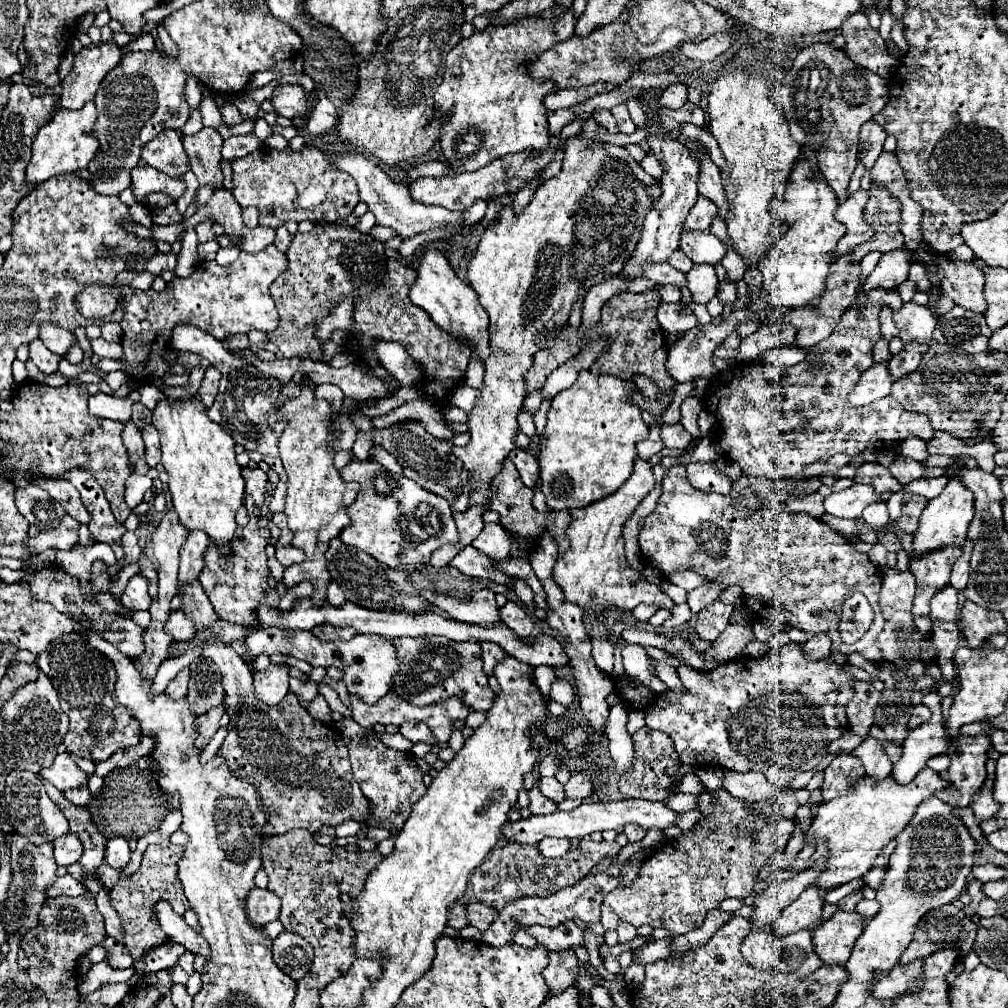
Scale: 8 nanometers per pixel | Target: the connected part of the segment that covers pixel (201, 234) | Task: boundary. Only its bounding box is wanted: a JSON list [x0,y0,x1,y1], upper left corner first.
[197,218,215,242]

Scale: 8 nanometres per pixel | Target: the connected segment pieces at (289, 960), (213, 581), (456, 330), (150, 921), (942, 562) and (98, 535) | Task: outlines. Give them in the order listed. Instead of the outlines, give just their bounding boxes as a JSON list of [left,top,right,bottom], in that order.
[[273,932,313,982],[201,468,279,628],[409,246,489,360],[111,844,191,960],[913,548,955,616],[65,468,125,560]]

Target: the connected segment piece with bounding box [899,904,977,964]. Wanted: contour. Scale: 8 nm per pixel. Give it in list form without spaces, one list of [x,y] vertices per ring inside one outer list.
[[[949,904],[949,906],[941,906],[933,912],[927,912],[921,920],[919,920],[919,926],[915,928],[915,936],[913,936],[913,942],[909,944],[909,948],[903,952],[899,962],[902,964],[908,964],[916,959],[922,959],[937,950],[943,950],[943,948],[959,948],[959,956],[965,958],[971,948],[973,948],[973,942],[975,942],[975,934],[977,934],[977,924],[973,924],[971,918],[965,916],[963,908],[961,906],[955,906],[955,904]]]

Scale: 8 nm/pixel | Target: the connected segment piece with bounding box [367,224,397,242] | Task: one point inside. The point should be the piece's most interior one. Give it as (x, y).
(378, 232)

